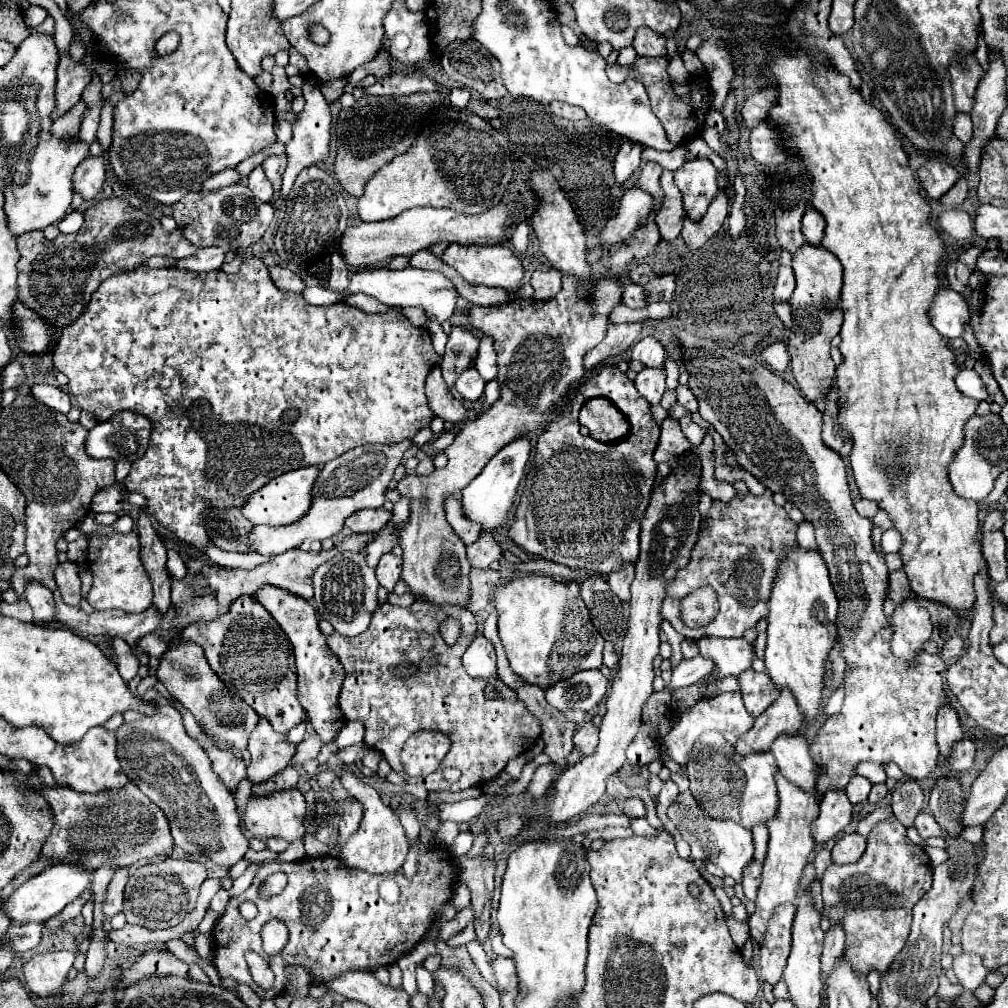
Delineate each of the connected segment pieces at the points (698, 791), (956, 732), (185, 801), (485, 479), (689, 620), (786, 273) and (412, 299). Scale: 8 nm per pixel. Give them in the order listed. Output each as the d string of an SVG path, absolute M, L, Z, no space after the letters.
M710 731L694 743L686 767L690 791L710 817L732 817L746 829L752 829L756 823L766 823L772 819L772 813L776 813L776 763L770 751L740 757L734 745L730 745L718 731Z
M944 705L938 709L938 717L936 717L936 739L938 739L938 749L940 755L944 757L944 753L948 753L948 749L962 739L962 727L960 727L960 719L956 709L952 709L950 705Z
M160 699L154 715L142 717L134 723L124 723L114 735L124 773L144 795L164 809L176 847L186 853L198 853L200 849L208 859L226 869L236 865L248 851L248 839L238 825L236 801L216 773L212 773L212 761L206 751L186 733L180 711L166 699Z
M526 435L516 437L514 441L510 441L508 445L504 445L490 461L488 465L482 469L482 473L470 481L470 485L462 491L462 511L468 519L476 521L482 525L482 531L496 531L498 527L502 527L508 519L508 511L514 503L516 497L516 489L518 483L524 475L524 467L528 463L530 457L530 449L532 443Z
M710 585L692 591L682 599L680 605L680 619L684 621L684 625L692 629L708 625L716 617L716 613L718 613L718 599L716 599L716 591Z
M780 267L778 271L778 281L776 281L776 289L774 289L774 297L776 299L790 299L792 293L794 293L794 287L796 287L796 279L794 279L794 273L792 273L792 267Z
M406 267L400 271L392 271L392 269L366 269L366 271L358 271L352 275L350 285L346 289L346 295L352 293L366 293L374 299L378 299L380 303L388 305L388 307L420 307L426 311L426 315L432 321L444 323L452 317L454 307L456 307L456 289L454 285L436 271L424 271L424 269L416 269L416 267Z

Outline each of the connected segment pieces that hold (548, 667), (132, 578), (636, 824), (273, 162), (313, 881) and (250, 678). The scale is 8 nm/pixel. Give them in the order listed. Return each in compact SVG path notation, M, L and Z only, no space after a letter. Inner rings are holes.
M548 575L516 577L496 587L494 605L506 657L512 671L524 681L546 689L582 669L602 667L604 639L590 621L578 581L560 581Z
M110 533L92 535L88 539L88 567L92 571L92 587L86 593L86 601L92 609L122 609L126 613L142 613L152 605L152 585L148 573L140 561L138 533Z
M634 819L632 821L632 829L634 829L636 835L656 835L658 833L654 827L648 825L646 819Z
M284 155L268 157L268 159L262 163L262 167L264 167L264 173L266 173L268 181L272 183L272 189L274 189L276 193L280 193L280 189L282 189L280 177L282 177L282 173L284 173L284 169L286 169L286 157L284 157Z
M414 839L414 845L420 851L418 851L416 875L412 879L408 879L402 871L394 871L394 873L386 875L372 875L362 869L348 869L342 861L338 861L336 857L330 857L330 855L320 855L320 857L312 857L306 861L294 861L294 863L264 861L260 865L260 869L256 871L252 885L240 897L230 899L226 913L218 919L218 923L214 927L214 965L218 967L220 977L232 977L234 981L240 981L246 985L254 983L250 969L246 965L244 953L262 951L260 931L266 921L276 919L276 917L286 923L290 937L288 937L288 945L278 955L268 957L270 969L276 975L274 983L286 979L288 965L308 967L316 975L316 983L322 983L322 981L326 983L326 981L330 981L330 977L336 977L338 973L344 973L344 971L364 971L368 967L392 965L392 961L396 961L402 953L408 953L410 949L414 949L416 943L422 941L422 937L430 931L432 923L440 915L440 909L450 901L452 887L458 879L458 869L446 847L436 845L436 843L426 847L420 839ZM278 871L284 871L288 875L286 889L280 895L262 897L260 895L262 883L266 881L268 875L278 873ZM244 901L252 901L258 907L258 915L250 921L246 921L238 911L240 903L244 903Z
M240 597L230 611L216 621L188 625L188 629L184 629L184 639L198 643L220 681L252 705L258 715L268 717L276 731L286 733L306 719L306 713L296 699L296 665L292 645L280 625L258 601Z

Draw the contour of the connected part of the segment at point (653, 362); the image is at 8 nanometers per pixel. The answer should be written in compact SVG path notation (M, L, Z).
M644 337L632 347L632 359L642 361L646 367L664 367L664 347L654 337Z

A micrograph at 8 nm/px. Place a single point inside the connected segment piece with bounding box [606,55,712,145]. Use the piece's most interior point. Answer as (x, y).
(682, 107)

